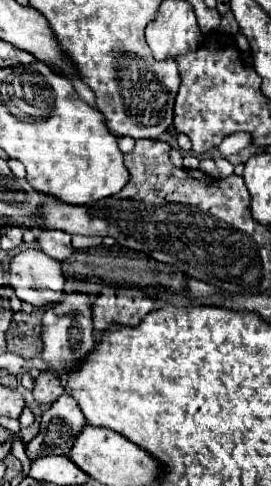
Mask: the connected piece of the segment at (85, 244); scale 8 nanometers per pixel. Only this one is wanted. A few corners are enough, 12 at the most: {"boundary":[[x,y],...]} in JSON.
{"boundary":[[73,236],[73,248],[101,246],[99,236]]}

